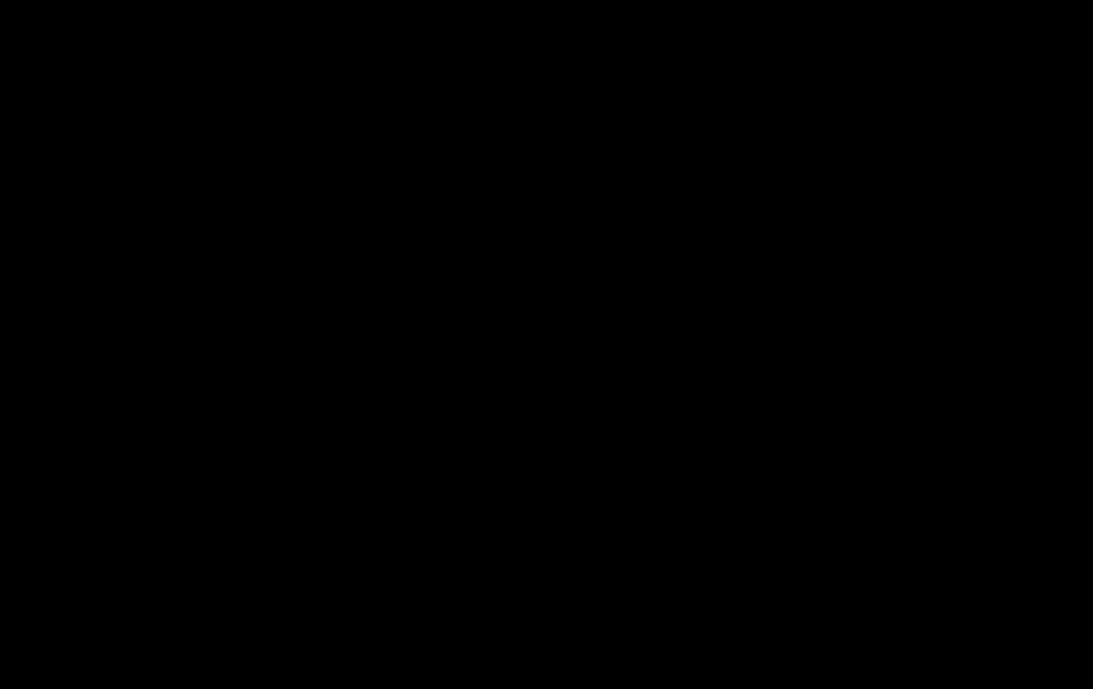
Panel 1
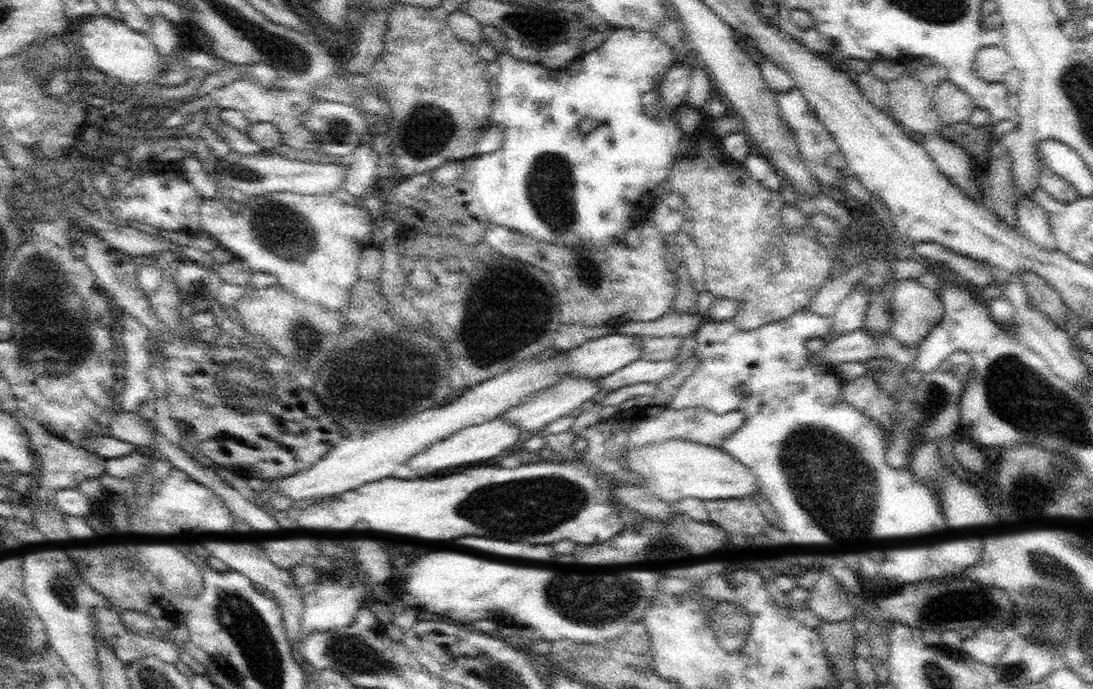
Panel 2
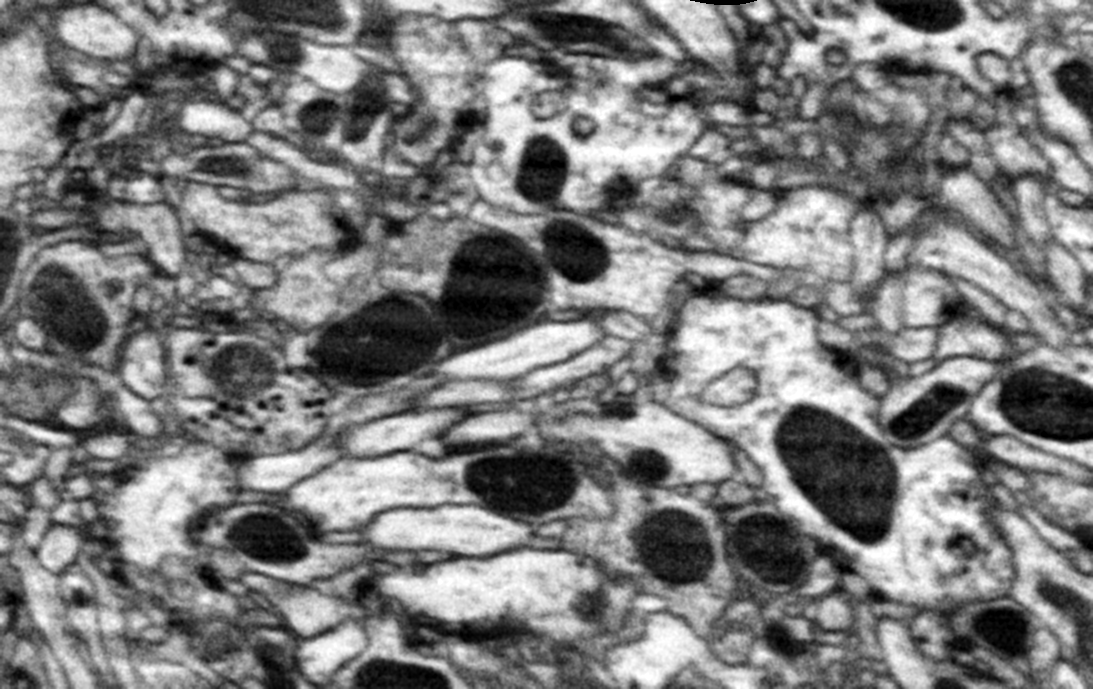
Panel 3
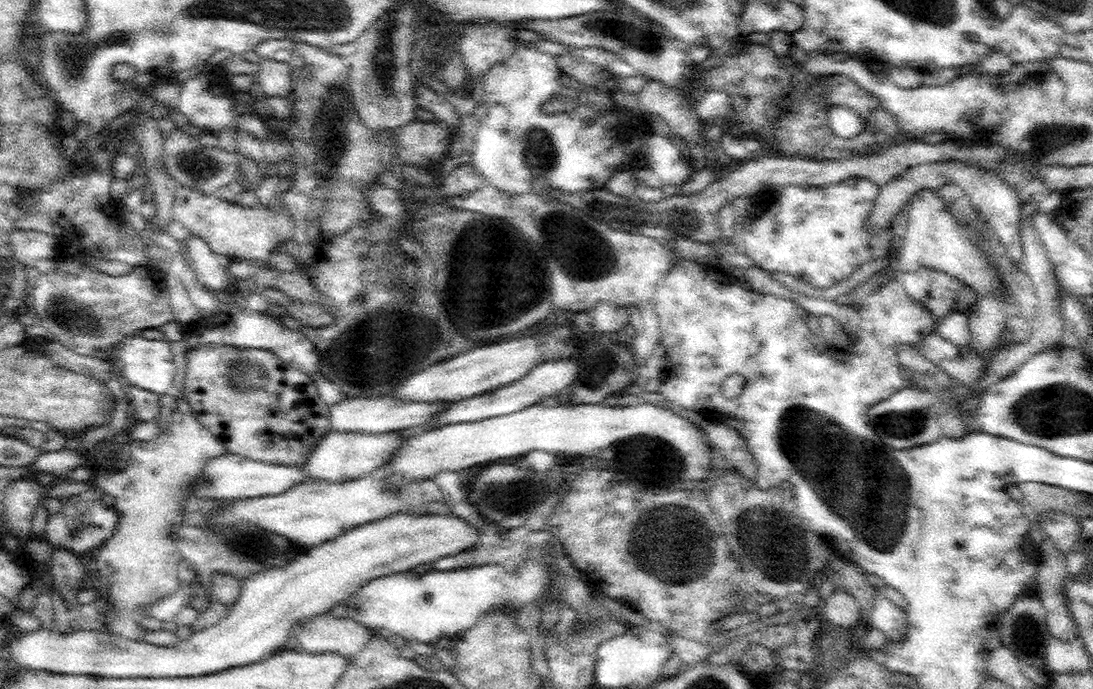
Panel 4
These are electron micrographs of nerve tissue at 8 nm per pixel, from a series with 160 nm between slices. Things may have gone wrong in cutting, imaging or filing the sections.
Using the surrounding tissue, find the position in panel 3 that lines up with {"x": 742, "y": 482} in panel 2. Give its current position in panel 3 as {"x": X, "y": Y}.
{"x": 748, "y": 468}

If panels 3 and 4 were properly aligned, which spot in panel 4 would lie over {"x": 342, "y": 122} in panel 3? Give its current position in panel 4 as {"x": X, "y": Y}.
{"x": 341, "y": 120}

